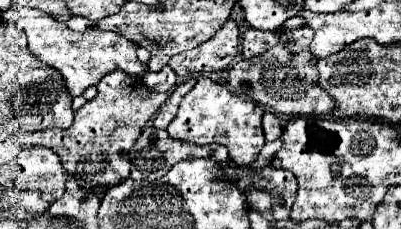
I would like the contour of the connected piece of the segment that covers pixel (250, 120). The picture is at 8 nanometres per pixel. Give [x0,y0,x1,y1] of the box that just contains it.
[166,77,264,167]

